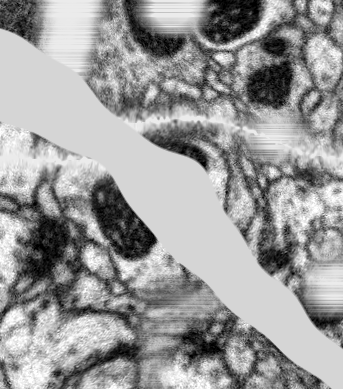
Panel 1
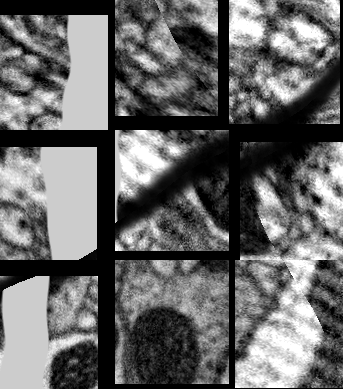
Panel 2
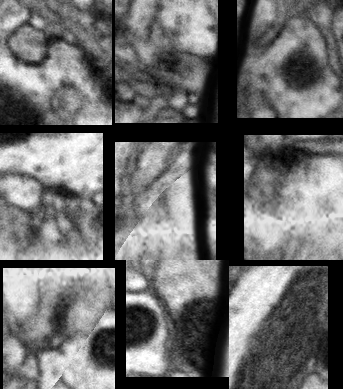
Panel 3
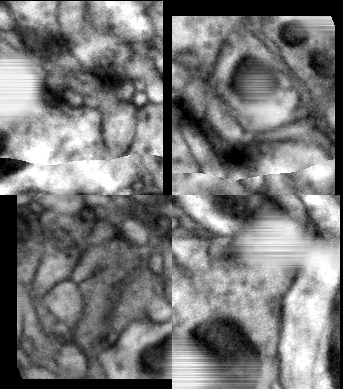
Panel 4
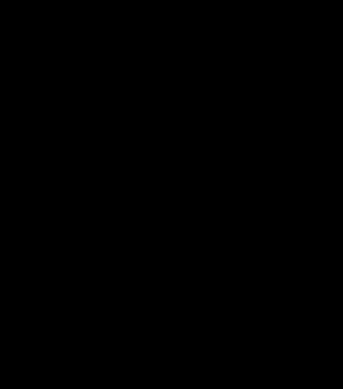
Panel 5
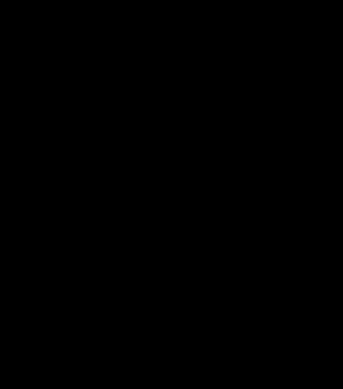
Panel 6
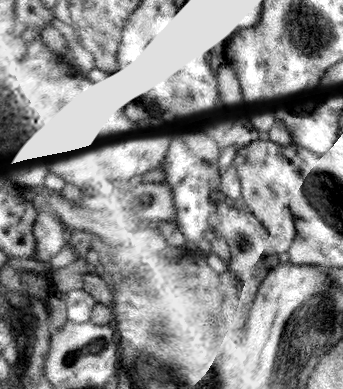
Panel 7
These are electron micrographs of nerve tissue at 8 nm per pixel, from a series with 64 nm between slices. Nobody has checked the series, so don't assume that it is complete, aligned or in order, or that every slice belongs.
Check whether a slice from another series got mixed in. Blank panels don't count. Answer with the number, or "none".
none

